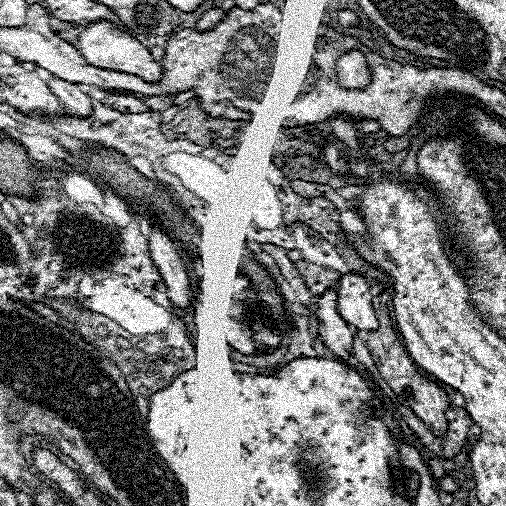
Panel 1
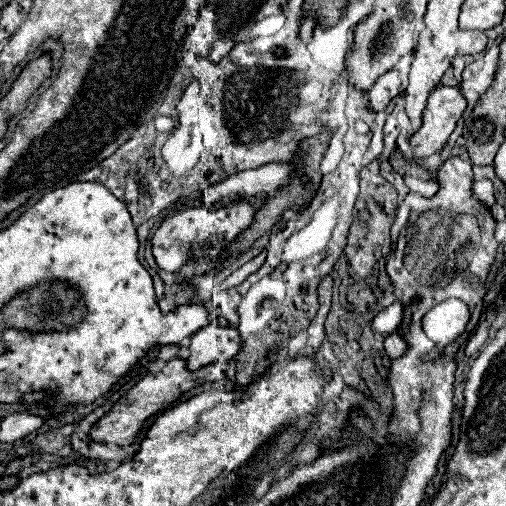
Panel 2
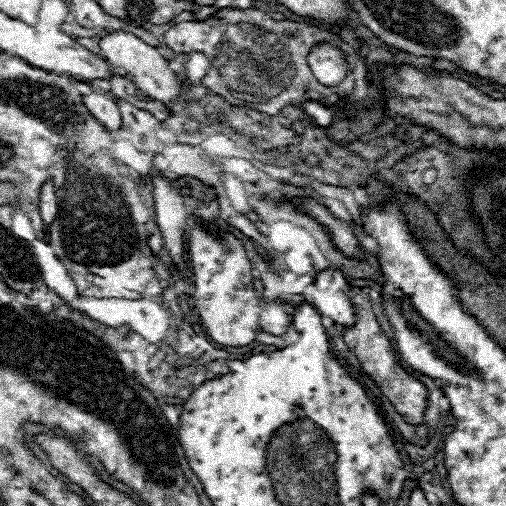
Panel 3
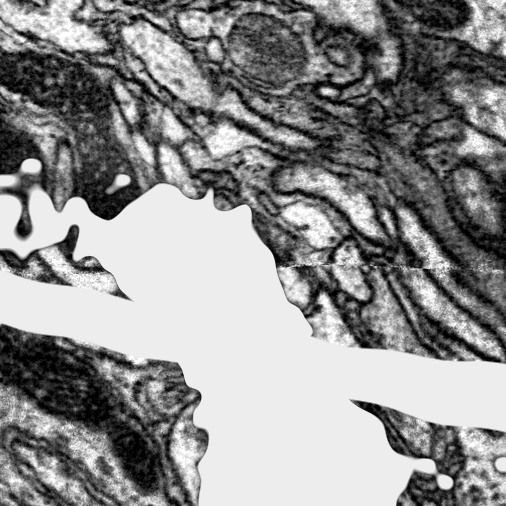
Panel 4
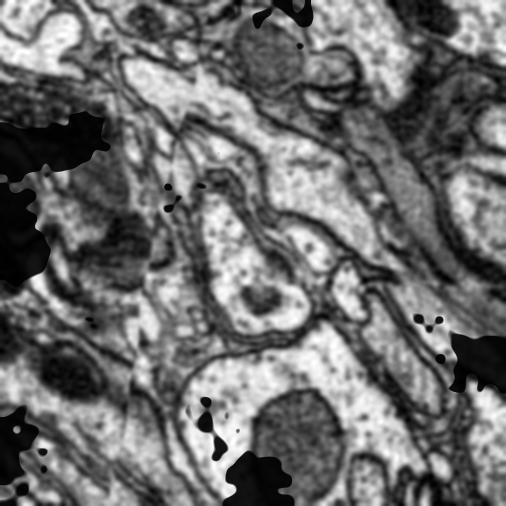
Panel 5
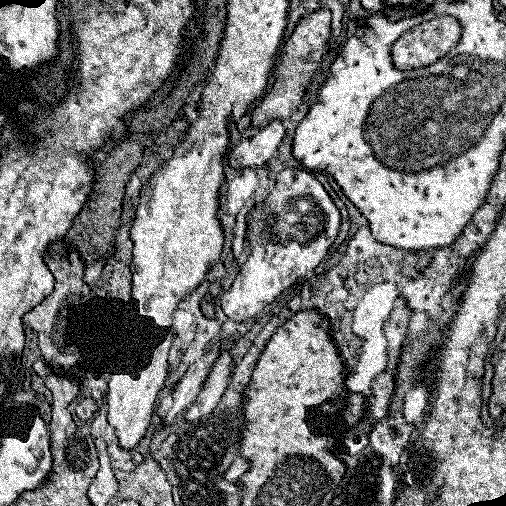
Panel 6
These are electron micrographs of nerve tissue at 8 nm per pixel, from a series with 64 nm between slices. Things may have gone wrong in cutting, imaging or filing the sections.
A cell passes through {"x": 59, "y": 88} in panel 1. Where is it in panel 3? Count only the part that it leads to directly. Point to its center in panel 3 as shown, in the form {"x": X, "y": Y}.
{"x": 103, "y": 107}

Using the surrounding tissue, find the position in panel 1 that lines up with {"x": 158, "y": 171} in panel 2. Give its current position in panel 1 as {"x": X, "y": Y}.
{"x": 152, "y": 339}

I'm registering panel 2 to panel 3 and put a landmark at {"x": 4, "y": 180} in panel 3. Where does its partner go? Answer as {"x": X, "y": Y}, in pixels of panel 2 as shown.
{"x": 301, "y": 8}

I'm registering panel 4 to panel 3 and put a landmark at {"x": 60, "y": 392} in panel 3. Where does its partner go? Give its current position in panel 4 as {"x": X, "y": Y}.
{"x": 47, "y": 410}

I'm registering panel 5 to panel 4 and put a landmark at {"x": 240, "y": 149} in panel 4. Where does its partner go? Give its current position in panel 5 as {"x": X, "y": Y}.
{"x": 239, "y": 153}

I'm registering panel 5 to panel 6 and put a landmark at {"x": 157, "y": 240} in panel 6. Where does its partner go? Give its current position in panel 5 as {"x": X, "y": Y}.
{"x": 308, "y": 161}

